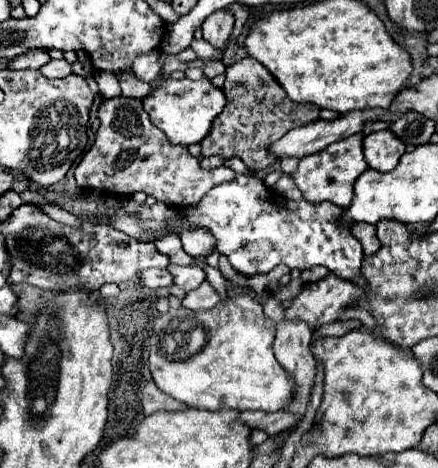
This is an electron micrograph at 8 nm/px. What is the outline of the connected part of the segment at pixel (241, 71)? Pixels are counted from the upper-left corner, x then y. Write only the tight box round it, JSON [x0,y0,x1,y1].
[200,58,320,172]

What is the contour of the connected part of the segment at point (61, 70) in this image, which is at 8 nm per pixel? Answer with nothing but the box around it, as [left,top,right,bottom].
[40,58,74,78]

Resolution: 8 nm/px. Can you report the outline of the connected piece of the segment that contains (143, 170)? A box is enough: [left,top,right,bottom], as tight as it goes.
[76,98,236,208]

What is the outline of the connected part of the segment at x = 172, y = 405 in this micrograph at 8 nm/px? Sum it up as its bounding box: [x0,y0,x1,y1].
[142,382,188,414]

